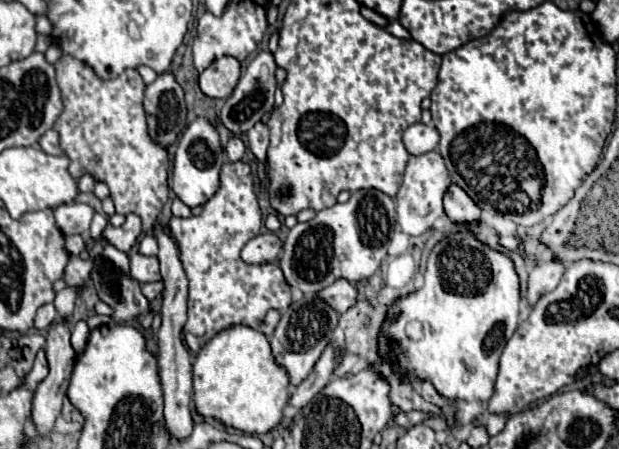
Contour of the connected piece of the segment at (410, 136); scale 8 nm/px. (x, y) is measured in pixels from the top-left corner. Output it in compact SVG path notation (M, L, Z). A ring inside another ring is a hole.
M413 123L403 133L403 143L411 155L423 155L425 151L433 151L437 147L437 139L437 129L423 123Z

